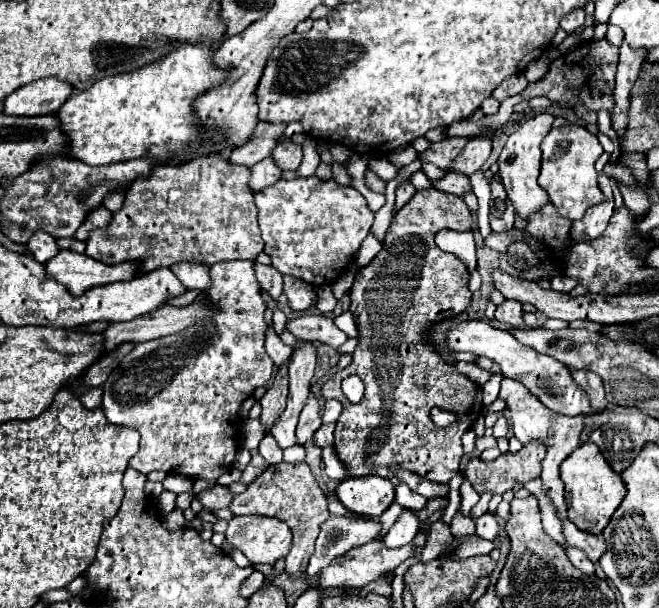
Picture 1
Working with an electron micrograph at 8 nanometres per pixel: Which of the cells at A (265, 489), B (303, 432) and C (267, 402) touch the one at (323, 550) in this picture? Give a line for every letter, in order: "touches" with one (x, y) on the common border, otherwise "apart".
A: touches (314, 544)
B: apart
C: apart

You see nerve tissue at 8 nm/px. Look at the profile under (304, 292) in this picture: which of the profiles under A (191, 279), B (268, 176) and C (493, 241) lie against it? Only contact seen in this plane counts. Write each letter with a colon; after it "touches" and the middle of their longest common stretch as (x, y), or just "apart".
A: apart
B: apart
C: apart

